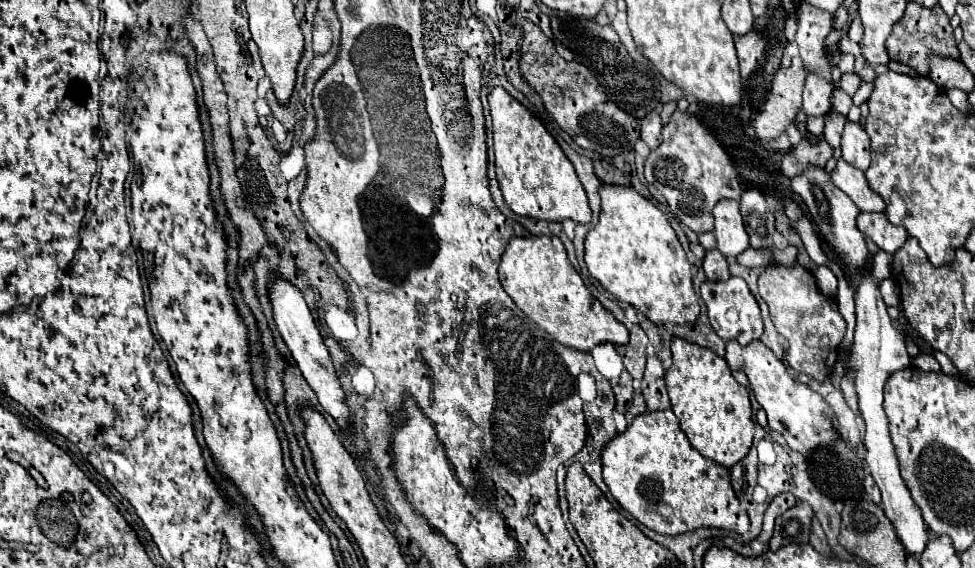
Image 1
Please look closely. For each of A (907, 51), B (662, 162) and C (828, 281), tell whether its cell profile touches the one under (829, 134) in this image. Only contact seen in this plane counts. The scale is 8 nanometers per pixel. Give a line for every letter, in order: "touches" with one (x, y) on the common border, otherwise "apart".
A: apart
B: apart
C: apart

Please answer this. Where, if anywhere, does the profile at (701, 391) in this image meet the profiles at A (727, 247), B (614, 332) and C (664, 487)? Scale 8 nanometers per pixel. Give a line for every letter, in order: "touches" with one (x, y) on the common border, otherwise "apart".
A: apart
B: apart
C: touches (692, 444)

